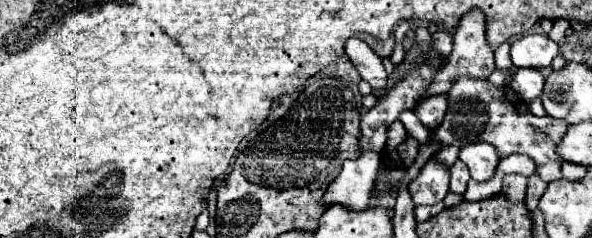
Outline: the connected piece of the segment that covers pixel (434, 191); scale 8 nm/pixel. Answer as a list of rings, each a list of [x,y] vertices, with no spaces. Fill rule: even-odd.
[[[427,162],[419,176],[409,182],[409,194],[415,206],[419,204],[437,204],[449,192],[449,170],[439,162]]]

